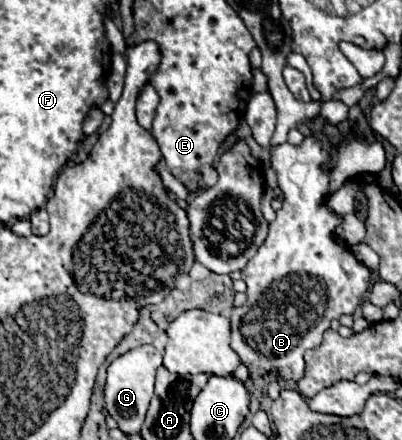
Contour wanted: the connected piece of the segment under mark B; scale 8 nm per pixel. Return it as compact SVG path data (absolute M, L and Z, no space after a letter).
M310 134L298 146L284 142L270 152L278 186L284 192L284 202L276 220L270 224L264 244L242 270L242 280L248 286L248 302L232 310L232 348L238 352L252 376L262 376L264 372L274 370L286 380L300 380L306 370L302 354L308 348L322 344L322 336L328 330L330 320L340 318L342 314L354 314L370 288L370 270L356 260L354 252L346 244L340 244L334 238L334 230L340 226L342 216L328 208L328 198L332 194L328 168L330 148Z

